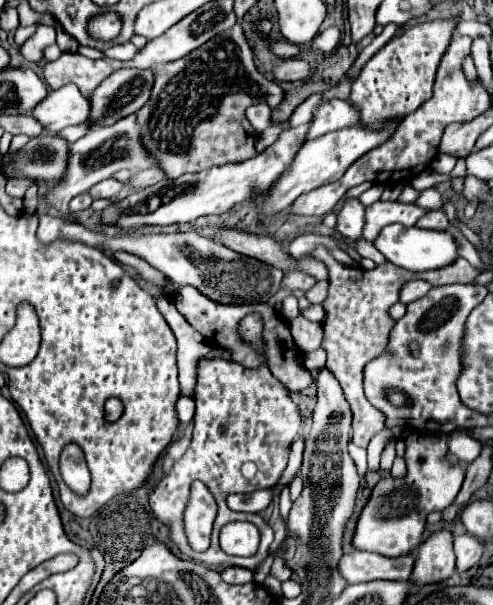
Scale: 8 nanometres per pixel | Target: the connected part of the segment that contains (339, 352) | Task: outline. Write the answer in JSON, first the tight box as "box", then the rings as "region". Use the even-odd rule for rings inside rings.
{"box":[323,253,477,447],"region":[[[325,253],[325,265],[329,267],[329,297],[325,301],[325,339],[323,347],[327,349],[327,365],[329,371],[335,375],[344,392],[345,399],[353,411],[353,437],[351,441],[359,447],[367,447],[369,439],[377,433],[377,409],[369,403],[363,390],[363,369],[365,365],[379,357],[387,347],[389,331],[393,329],[395,321],[389,317],[389,307],[399,301],[399,291],[405,283],[413,279],[429,281],[431,285],[451,285],[451,283],[471,283],[477,277],[477,269],[469,265],[465,259],[457,259],[451,267],[443,267],[439,271],[425,271],[413,273],[405,271],[403,267],[393,267],[393,263],[377,265],[373,271],[361,267],[345,267],[337,263],[329,253]]]}

